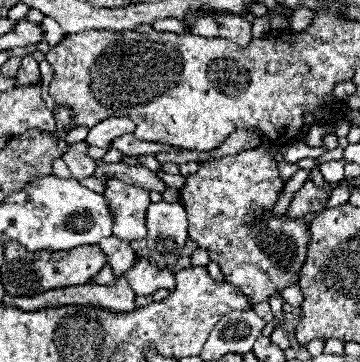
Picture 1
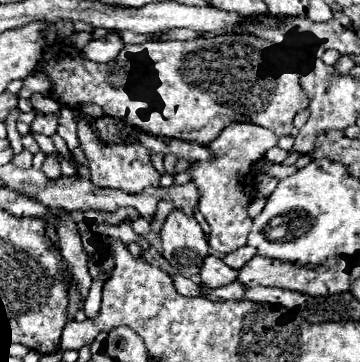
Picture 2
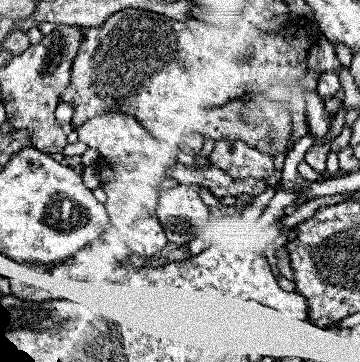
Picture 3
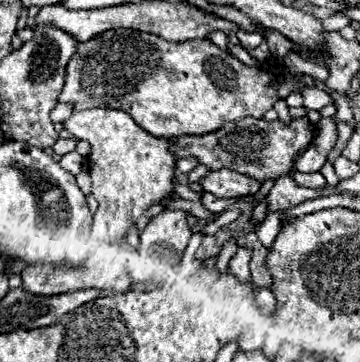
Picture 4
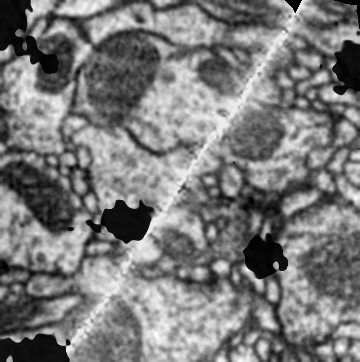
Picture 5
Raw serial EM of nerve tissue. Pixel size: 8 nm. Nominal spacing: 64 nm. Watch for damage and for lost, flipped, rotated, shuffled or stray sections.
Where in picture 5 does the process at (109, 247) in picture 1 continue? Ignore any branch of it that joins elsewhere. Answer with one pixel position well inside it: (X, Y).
(94, 248)

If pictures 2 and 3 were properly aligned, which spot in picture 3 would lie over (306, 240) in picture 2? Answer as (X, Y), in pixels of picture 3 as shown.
(55, 234)

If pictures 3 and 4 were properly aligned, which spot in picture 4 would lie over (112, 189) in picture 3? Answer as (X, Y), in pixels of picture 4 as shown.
(104, 191)

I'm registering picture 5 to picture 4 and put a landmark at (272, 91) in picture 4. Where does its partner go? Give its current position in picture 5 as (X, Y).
(281, 82)

